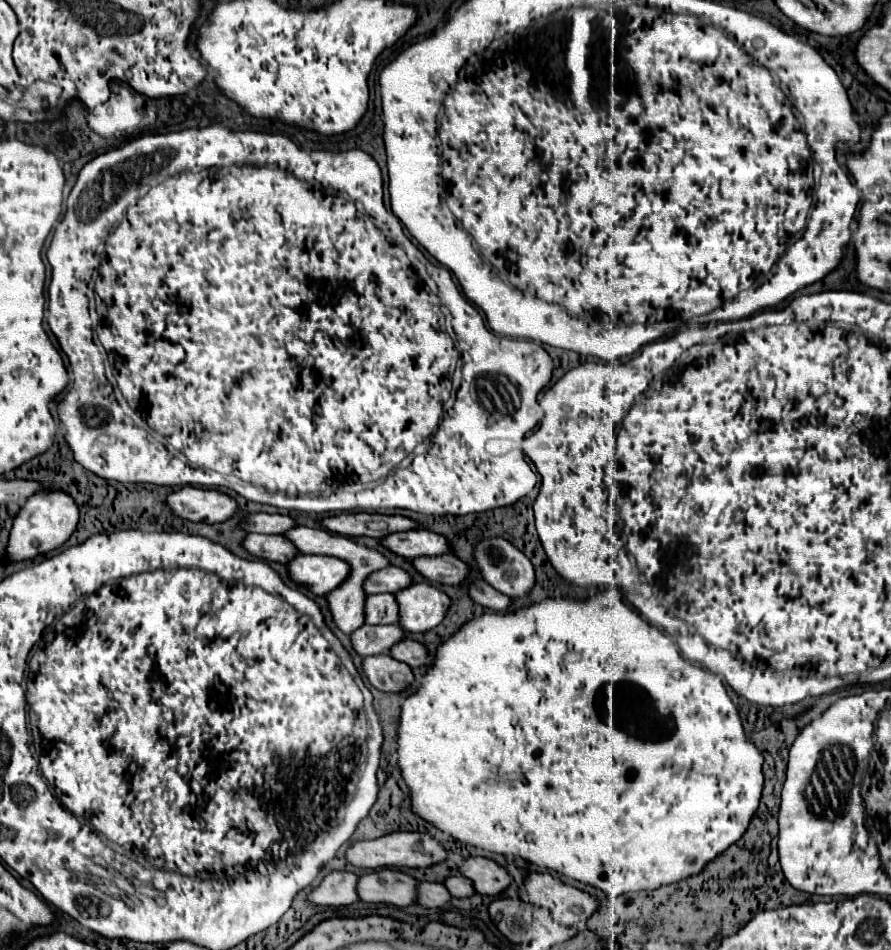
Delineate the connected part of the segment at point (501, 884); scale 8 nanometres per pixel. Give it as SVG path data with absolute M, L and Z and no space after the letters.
M466 858L460 862L460 872L474 882L478 894L496 896L512 884L510 872L490 858Z

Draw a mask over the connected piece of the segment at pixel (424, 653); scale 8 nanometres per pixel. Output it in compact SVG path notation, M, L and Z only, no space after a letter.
M402 640L390 650L390 654L412 668L422 668L430 662L430 650L422 642L416 642L416 640Z

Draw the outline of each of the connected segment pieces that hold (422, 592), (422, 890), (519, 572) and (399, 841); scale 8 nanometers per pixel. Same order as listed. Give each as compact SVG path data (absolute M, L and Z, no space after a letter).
M412 584L396 594L396 600L400 604L400 626L404 626L408 632L428 632L436 628L452 600L430 584Z
M422 882L418 886L418 902L426 908L442 908L450 900L452 896L448 896L448 888L440 882Z
M504 538L482 540L474 550L484 580L510 598L532 592L536 574L532 562Z
M392 832L386 836L380 836L376 840L364 840L364 842L356 842L352 844L352 848L348 848L346 858L360 868L386 868L386 866L394 866L394 868L424 868L424 866L432 866L438 862L444 862L448 858L448 850L430 834L420 834L420 832Z

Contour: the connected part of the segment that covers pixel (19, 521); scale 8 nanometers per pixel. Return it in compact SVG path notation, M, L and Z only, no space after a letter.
M46 490L30 496L30 500L20 508L20 512L14 518L10 540L6 546L8 560L24 562L36 558L38 554L46 554L50 550L60 548L76 530L76 524L78 524L78 506L66 492Z

